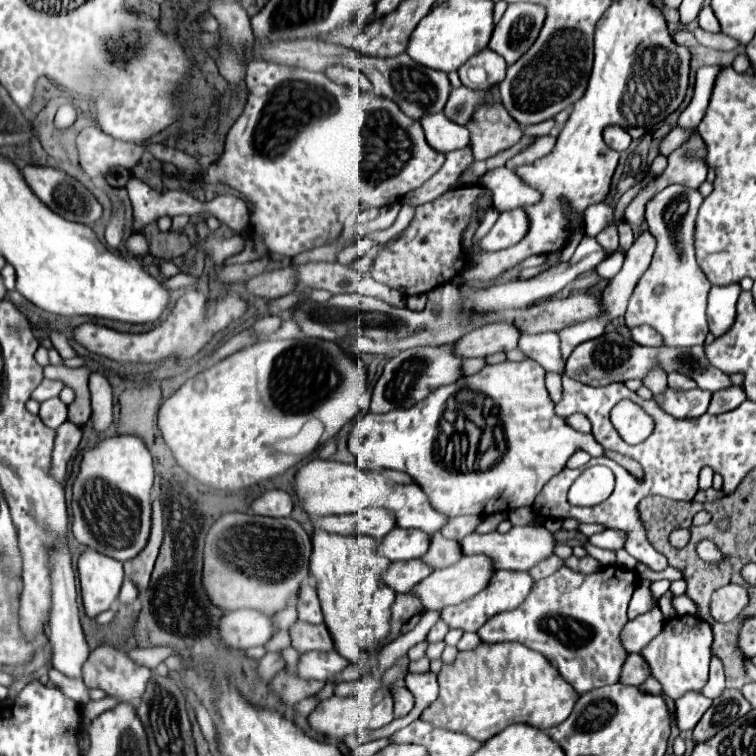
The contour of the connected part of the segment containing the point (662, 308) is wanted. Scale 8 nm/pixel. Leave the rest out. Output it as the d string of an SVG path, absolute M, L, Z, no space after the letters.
M672 184L646 204L646 224L656 238L656 252L650 268L634 288L626 310L626 326L636 328L648 324L662 334L664 344L668 346L688 348L704 344L704 338L708 336L706 304L712 284L696 264L694 256L694 228L702 200L698 190Z

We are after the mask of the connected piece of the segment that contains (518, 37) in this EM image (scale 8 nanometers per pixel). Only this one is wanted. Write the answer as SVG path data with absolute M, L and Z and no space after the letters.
M516 2L510 4L496 24L490 48L498 52L508 64L514 64L536 40L546 18L546 10L542 4Z

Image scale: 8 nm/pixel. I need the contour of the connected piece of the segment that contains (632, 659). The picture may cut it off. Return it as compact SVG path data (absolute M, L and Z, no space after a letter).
M630 654L624 668L622 668L622 676L620 682L622 684L634 684L640 686L646 678L650 676L648 672L648 662L640 656L640 654Z

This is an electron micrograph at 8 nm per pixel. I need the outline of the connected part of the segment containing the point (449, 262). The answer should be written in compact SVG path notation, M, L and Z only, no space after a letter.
M480 186L452 188L432 202L420 204L414 210L414 218L402 230L402 234L376 248L372 262L372 278L402 292L404 296L424 294L432 288L452 280L464 268L464 252L460 248L460 234L470 218L482 220L484 210L474 208L474 200L482 192Z

